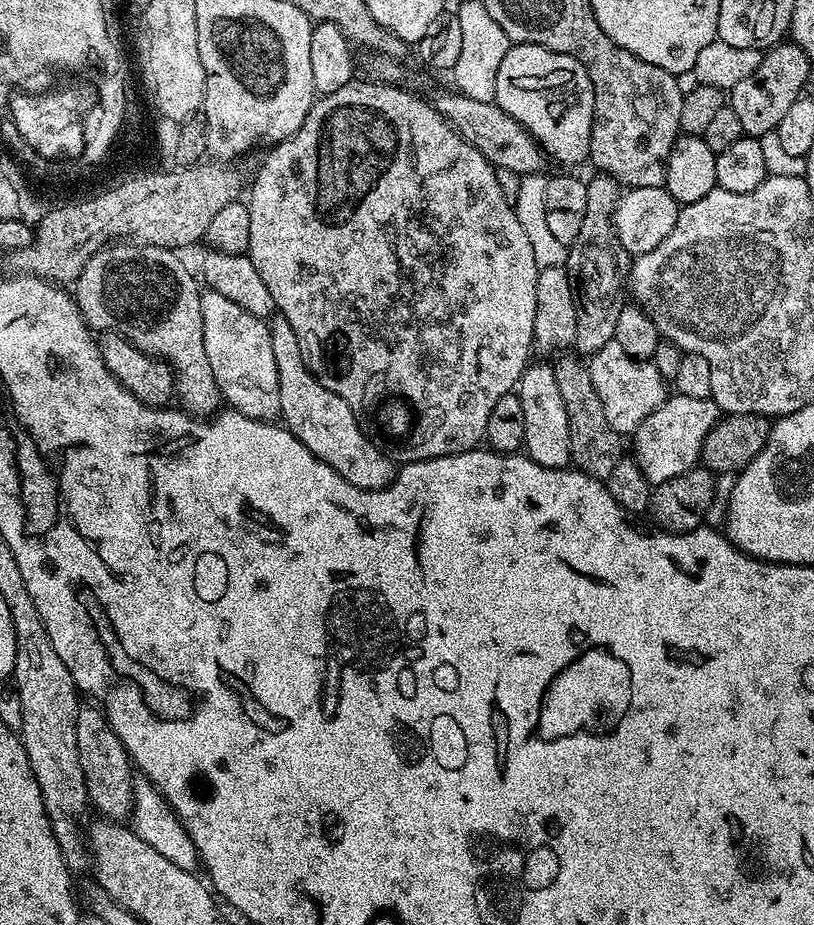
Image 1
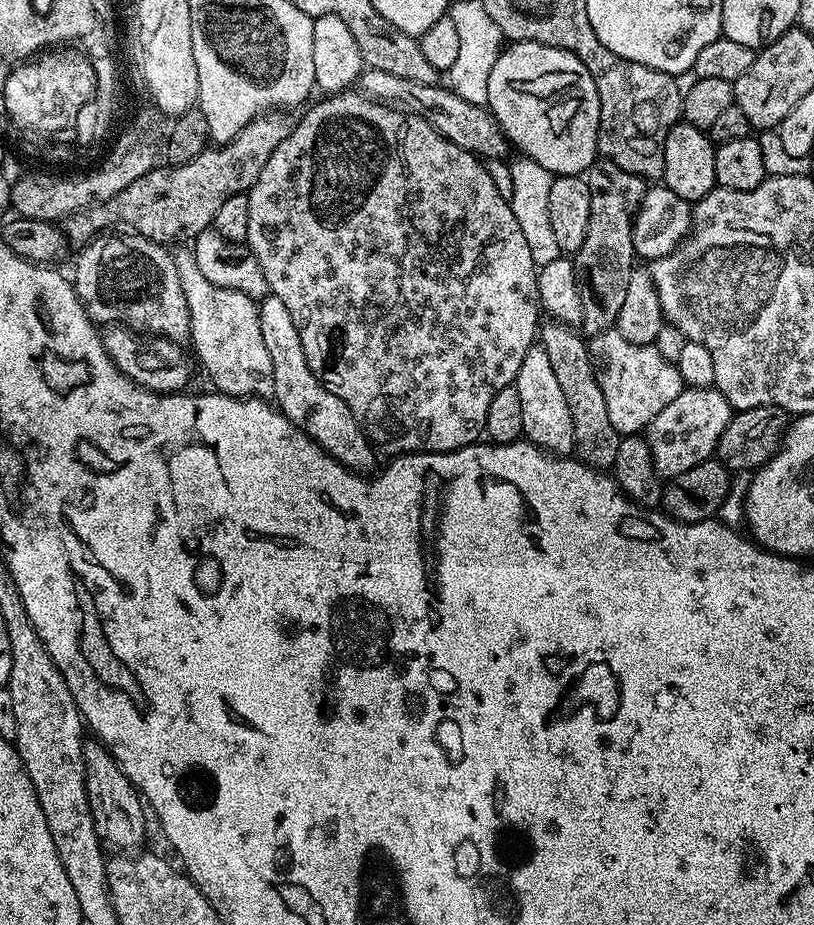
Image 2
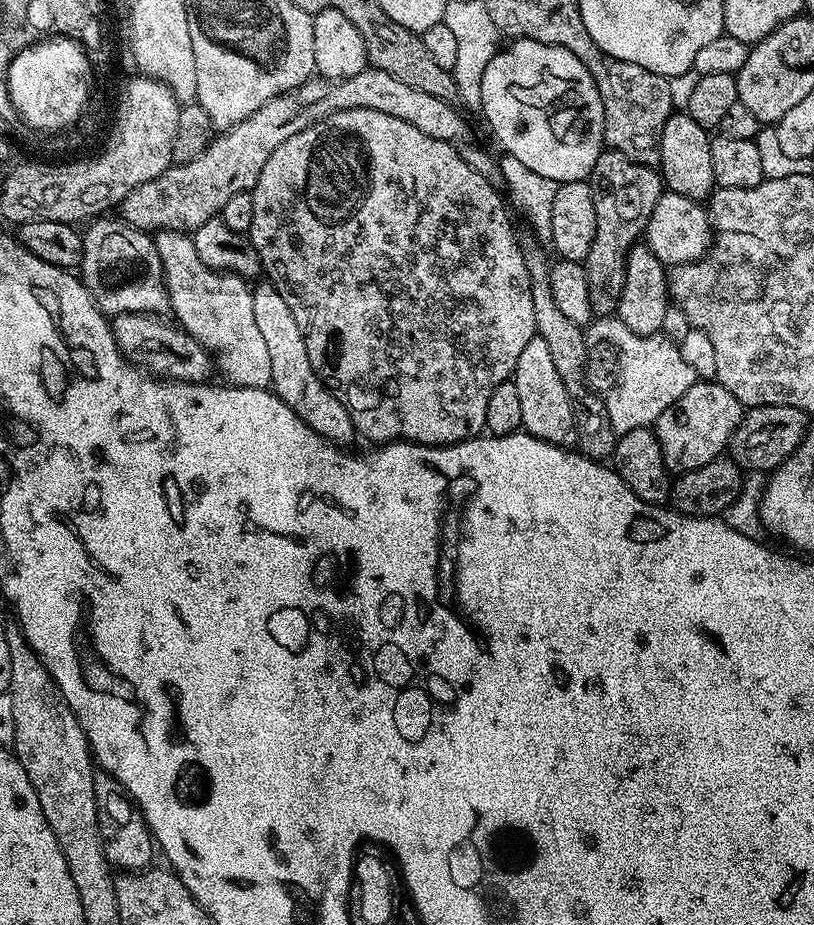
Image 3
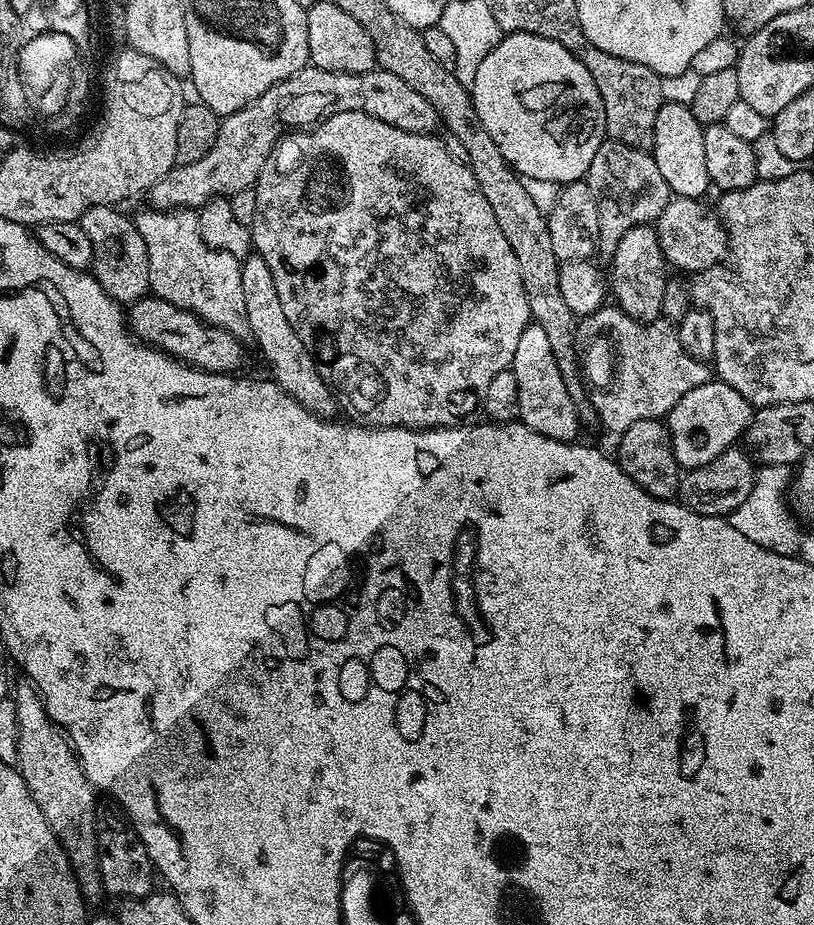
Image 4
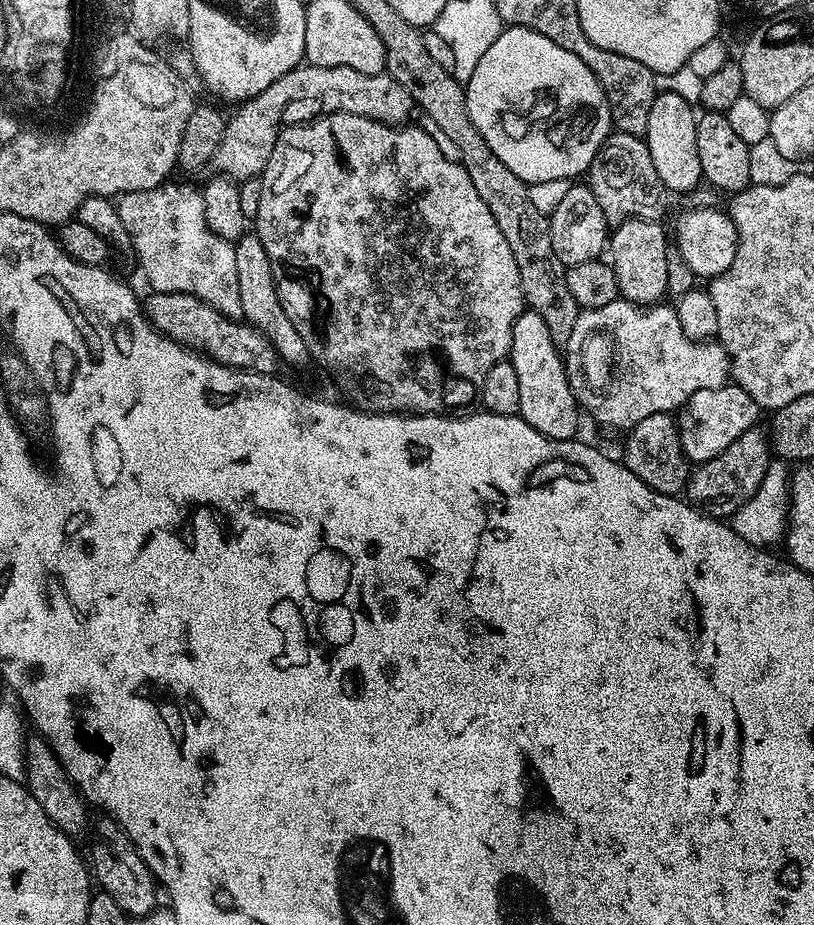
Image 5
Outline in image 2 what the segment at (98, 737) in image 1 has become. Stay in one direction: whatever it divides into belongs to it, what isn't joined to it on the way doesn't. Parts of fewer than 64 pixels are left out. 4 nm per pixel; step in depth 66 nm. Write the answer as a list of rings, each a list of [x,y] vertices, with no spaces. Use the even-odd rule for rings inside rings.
[[[95,738],[84,741],[84,769],[90,814],[94,818],[94,826],[101,841],[112,850],[139,849],[136,847],[143,842],[144,835],[148,832],[149,820],[142,793],[130,782],[130,778],[126,778],[122,766],[118,766],[108,748]]]

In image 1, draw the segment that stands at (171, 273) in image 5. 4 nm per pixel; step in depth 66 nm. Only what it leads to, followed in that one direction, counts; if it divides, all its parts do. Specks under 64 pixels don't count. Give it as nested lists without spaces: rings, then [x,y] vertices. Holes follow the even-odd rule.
[[[211,290],[201,291],[200,305],[206,356],[223,401],[252,420],[270,422],[277,419],[280,416],[281,398],[269,325],[230,298],[222,298],[222,294]]]

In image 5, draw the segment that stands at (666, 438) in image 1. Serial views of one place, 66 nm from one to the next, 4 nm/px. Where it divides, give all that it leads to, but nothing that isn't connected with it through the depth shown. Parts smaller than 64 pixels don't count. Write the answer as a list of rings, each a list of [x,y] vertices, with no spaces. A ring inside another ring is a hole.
[[[734,382],[723,384],[721,388],[703,388],[693,394],[678,412],[678,427],[682,450],[693,465],[722,454],[730,442],[734,442],[746,430],[757,427],[756,415],[761,415],[761,408],[756,405],[754,398],[746,394]]]

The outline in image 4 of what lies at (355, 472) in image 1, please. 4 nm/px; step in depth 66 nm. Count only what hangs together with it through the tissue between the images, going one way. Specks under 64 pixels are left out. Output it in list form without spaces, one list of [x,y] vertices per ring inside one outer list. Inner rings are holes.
[[[249,254],[243,257],[240,265],[242,270],[242,294],[246,297],[245,317],[249,322],[251,339],[256,339],[258,347],[264,351],[264,360],[272,367],[271,379],[276,385],[298,406],[310,410],[316,416],[325,418],[335,417],[338,412],[335,395],[328,383],[318,374],[316,360],[306,350],[302,338],[294,334],[294,326],[290,326],[290,318],[282,310],[282,301],[278,298],[278,290],[274,286],[274,274],[270,274],[270,266],[266,266],[264,259],[258,254]]]

